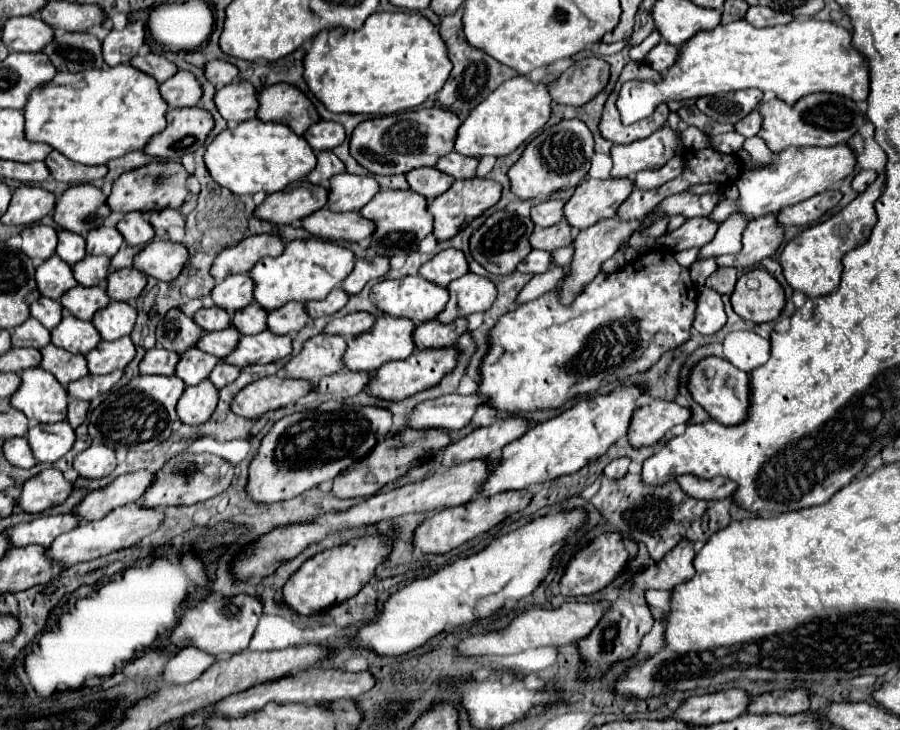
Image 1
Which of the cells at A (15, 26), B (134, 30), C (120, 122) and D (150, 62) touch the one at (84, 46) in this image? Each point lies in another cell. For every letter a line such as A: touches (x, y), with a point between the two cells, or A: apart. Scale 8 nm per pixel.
A: touches (50, 41)
B: touches (102, 54)
C: touches (81, 71)
D: apart

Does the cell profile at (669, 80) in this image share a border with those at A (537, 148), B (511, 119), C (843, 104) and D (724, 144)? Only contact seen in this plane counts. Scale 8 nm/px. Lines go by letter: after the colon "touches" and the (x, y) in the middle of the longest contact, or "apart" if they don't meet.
A: apart
B: apart
C: touches (816, 93)
D: apart

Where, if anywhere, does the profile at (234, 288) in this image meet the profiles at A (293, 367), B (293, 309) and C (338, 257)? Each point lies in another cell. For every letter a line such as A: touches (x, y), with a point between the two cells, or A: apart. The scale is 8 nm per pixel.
A: apart
B: apart
C: touches (254, 285)

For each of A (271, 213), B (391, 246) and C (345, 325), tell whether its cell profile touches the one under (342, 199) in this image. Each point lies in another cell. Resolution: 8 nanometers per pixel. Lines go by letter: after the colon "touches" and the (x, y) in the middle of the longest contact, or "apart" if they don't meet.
A: touches (329, 194)
B: touches (370, 199)
C: apart

